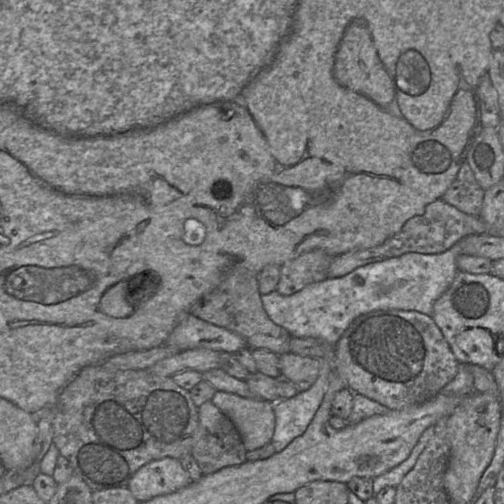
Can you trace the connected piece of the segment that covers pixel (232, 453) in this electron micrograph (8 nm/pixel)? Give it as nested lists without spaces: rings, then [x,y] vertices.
[[[211,400],[198,407],[196,440],[190,454],[198,463],[203,475],[246,462],[246,450],[236,426]]]

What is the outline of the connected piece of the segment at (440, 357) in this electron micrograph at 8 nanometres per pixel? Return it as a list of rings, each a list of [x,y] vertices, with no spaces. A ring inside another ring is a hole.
[[[381,310],[357,317],[334,350],[334,369],[347,388],[399,410],[421,404],[451,382],[459,362],[431,316],[418,311]]]

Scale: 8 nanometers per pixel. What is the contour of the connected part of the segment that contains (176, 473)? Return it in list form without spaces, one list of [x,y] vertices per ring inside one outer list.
[[[165,457],[151,461],[138,469],[127,488],[139,503],[170,494],[190,483],[189,474],[182,467],[180,460]]]

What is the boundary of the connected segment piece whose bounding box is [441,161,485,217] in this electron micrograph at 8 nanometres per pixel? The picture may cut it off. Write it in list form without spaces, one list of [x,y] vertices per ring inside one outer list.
[[[464,161],[441,199],[466,214],[479,217],[484,195],[485,190],[477,182],[469,164]]]

